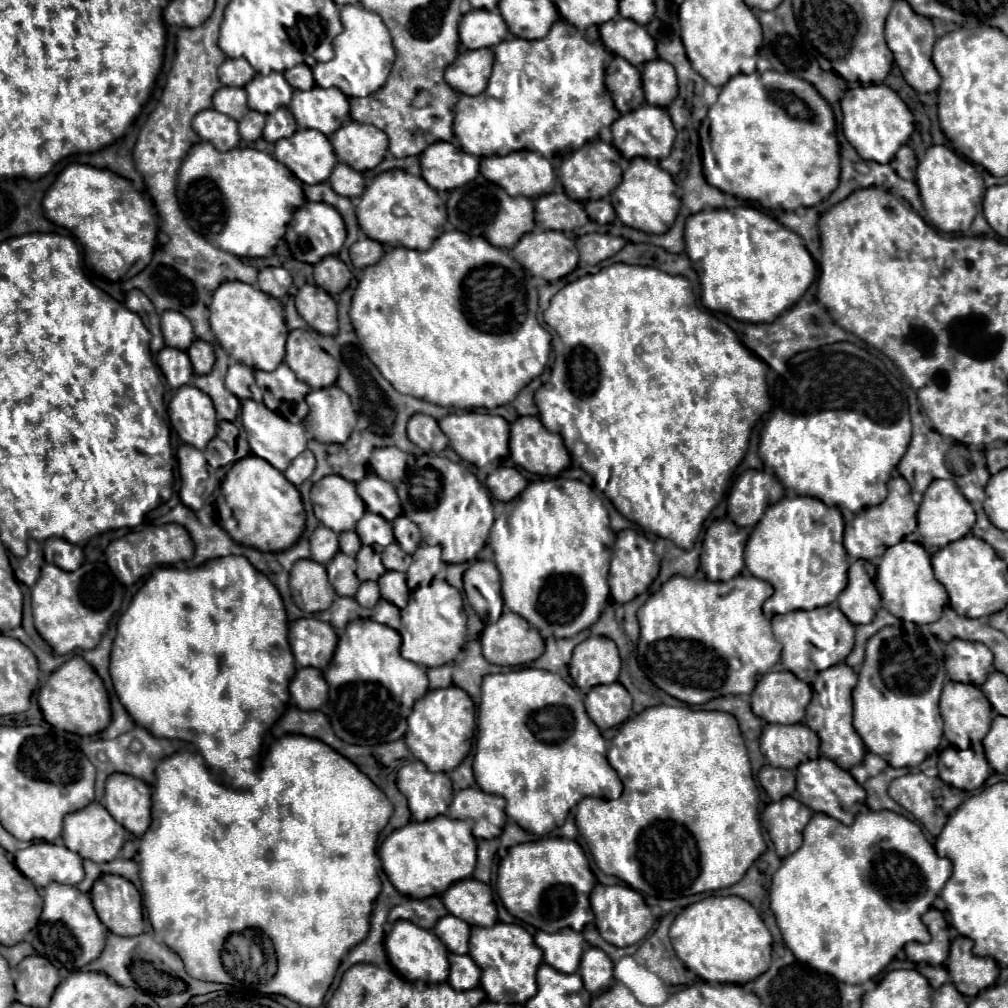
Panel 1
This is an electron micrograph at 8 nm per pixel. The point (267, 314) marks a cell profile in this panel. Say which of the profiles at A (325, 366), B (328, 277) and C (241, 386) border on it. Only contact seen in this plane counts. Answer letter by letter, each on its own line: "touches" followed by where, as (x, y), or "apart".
A: touches (284, 346)
B: apart
C: touches (244, 364)

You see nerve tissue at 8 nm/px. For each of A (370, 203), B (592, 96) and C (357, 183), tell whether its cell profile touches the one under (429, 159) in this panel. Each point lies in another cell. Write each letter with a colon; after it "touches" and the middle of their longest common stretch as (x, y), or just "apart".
A: touches (429, 185)
B: touches (466, 150)
C: apart

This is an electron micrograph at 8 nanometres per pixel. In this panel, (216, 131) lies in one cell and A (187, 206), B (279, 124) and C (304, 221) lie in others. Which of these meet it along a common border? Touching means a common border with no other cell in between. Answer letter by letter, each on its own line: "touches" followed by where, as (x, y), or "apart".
A: touches (217, 148)
B: apart
C: apart

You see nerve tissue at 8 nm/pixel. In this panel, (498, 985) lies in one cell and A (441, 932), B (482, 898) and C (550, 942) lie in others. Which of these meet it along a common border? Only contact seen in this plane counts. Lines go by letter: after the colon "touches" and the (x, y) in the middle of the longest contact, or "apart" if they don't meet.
A: touches (469, 939)
B: touches (484, 926)
C: touches (538, 947)

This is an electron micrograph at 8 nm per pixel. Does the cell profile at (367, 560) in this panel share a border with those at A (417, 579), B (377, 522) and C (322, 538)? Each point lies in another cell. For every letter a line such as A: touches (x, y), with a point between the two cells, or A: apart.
A: apart
B: touches (372, 547)
C: apart

